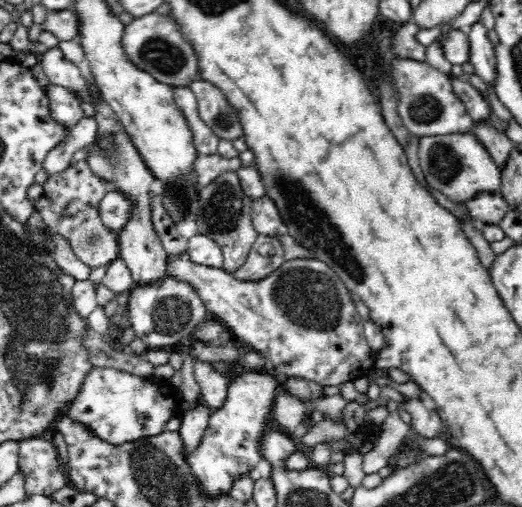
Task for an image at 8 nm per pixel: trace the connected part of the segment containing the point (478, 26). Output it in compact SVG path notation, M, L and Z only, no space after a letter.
M482 21L472 24L468 33L468 60L474 67L474 74L479 75L485 84L495 86L494 46L487 37L487 32Z

